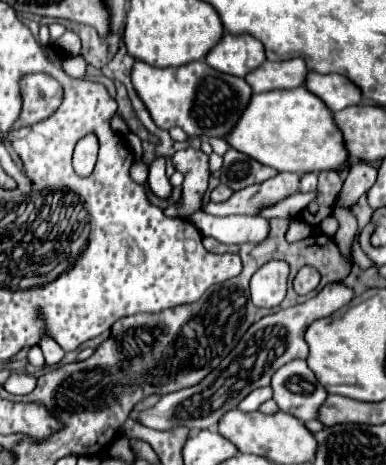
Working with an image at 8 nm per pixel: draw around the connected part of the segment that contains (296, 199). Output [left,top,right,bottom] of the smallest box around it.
[260,192,315,219]

